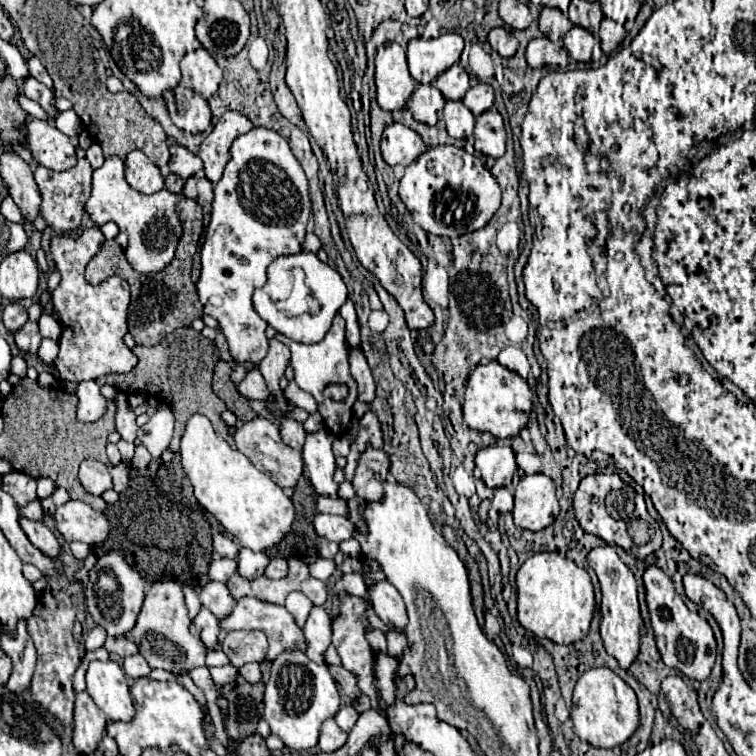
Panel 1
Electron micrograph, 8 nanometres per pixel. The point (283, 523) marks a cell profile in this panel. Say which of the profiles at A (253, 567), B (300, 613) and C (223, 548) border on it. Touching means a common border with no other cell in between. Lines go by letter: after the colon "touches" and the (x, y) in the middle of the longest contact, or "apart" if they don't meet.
A: touches (253, 549)
B: apart
C: touches (233, 538)

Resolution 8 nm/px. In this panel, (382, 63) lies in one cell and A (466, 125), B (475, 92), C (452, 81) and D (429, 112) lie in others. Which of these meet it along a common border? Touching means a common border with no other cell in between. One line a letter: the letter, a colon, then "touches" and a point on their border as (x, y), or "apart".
A: apart
B: apart
C: apart
D: touches (411, 95)

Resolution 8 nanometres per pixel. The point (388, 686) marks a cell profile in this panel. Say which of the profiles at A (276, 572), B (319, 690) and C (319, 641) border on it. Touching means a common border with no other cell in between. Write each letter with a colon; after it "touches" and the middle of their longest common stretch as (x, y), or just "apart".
A: apart
B: apart
C: apart

